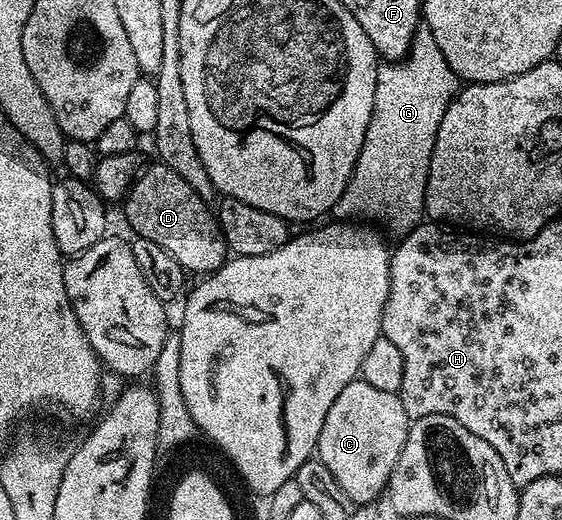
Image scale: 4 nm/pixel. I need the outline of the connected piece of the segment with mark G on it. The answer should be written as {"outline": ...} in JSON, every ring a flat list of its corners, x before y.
{"outline":[[424,23,413,34,411,49,402,60,380,63,369,130,365,130,355,169,333,209,340,221,354,221,354,216,380,220,395,238,418,226,427,207,427,175,437,126,441,126,441,118,460,87,459,77,437,50,437,42]]}

